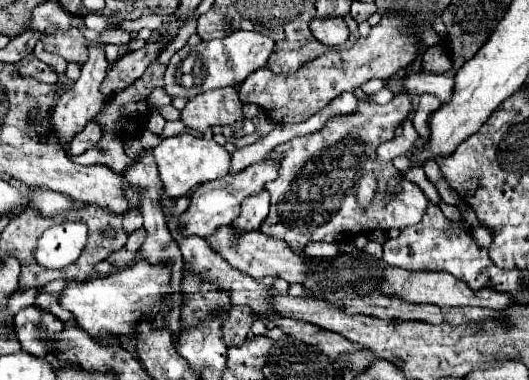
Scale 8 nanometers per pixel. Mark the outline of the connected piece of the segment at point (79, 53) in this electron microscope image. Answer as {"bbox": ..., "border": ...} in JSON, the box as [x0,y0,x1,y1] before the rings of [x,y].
{"bbox":[41,29,88,66],"border":[[[67,29],[51,37],[41,37],[41,41],[45,45],[45,51],[61,55],[68,63],[75,62],[82,66],[88,59],[86,38],[81,35],[79,29]]]}

